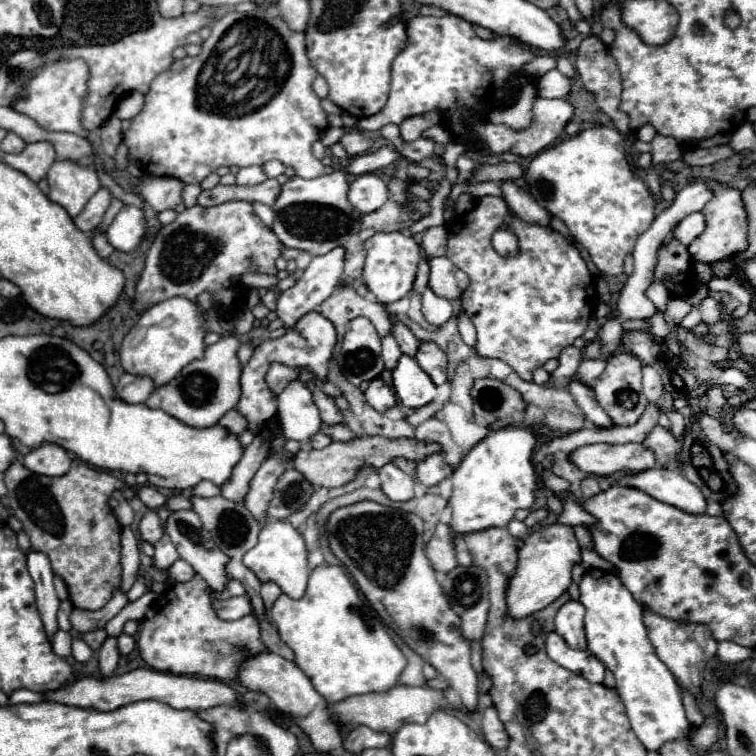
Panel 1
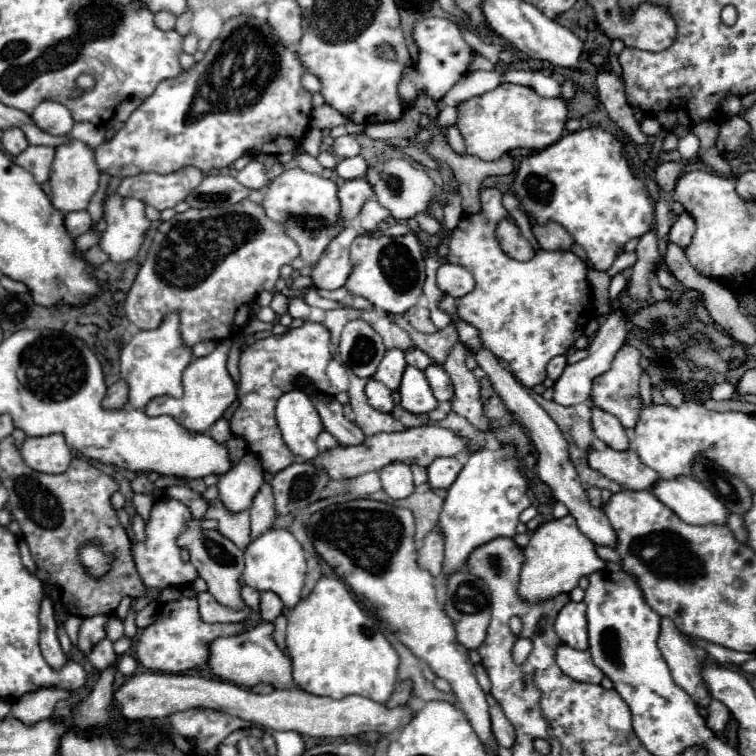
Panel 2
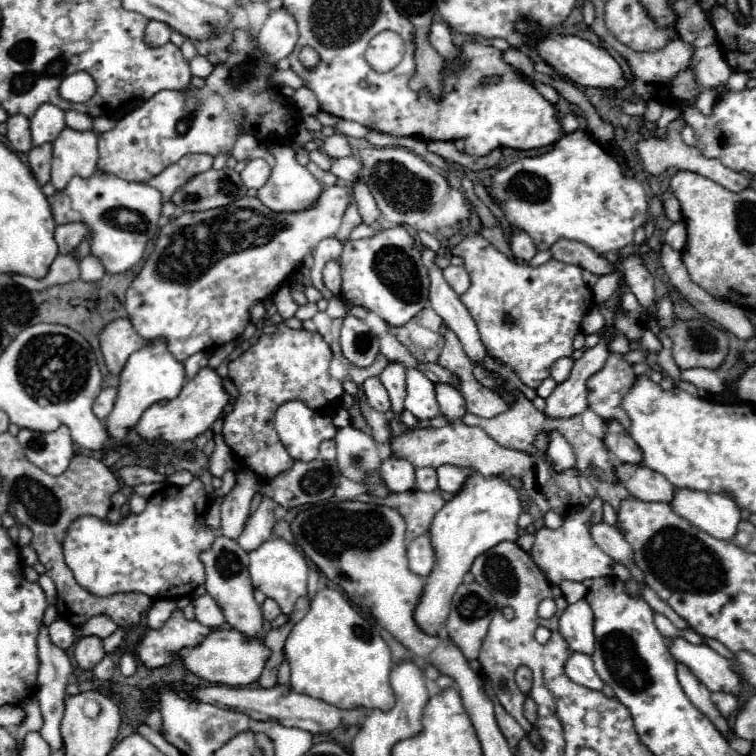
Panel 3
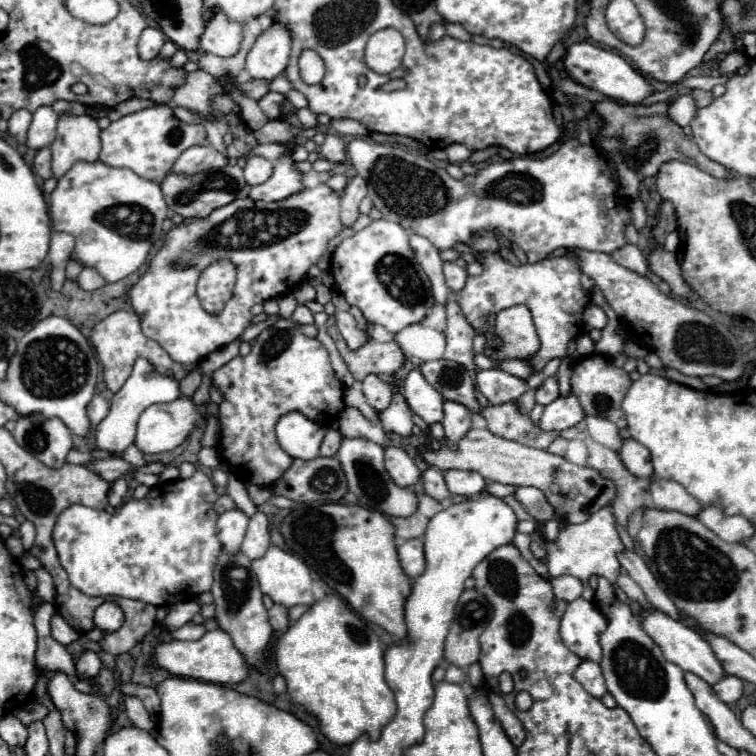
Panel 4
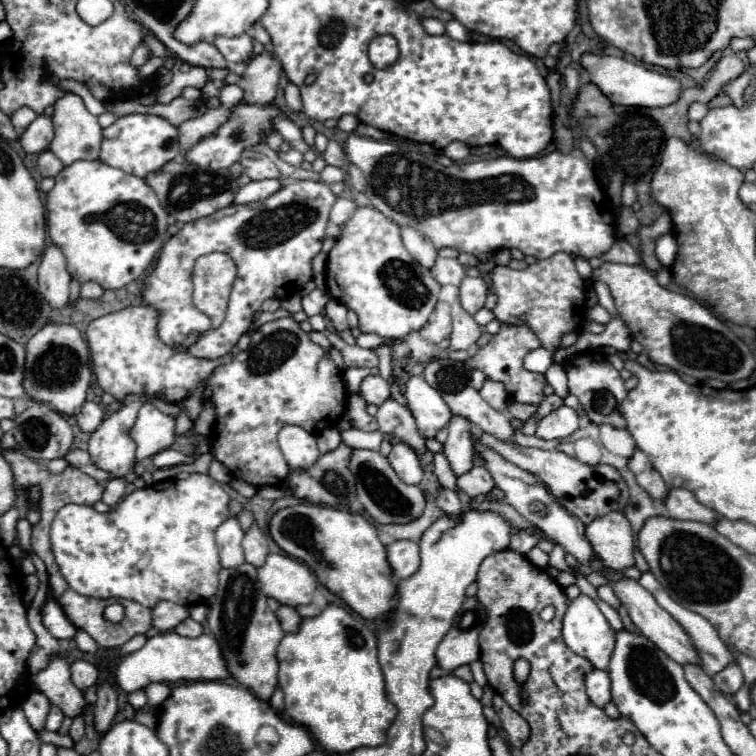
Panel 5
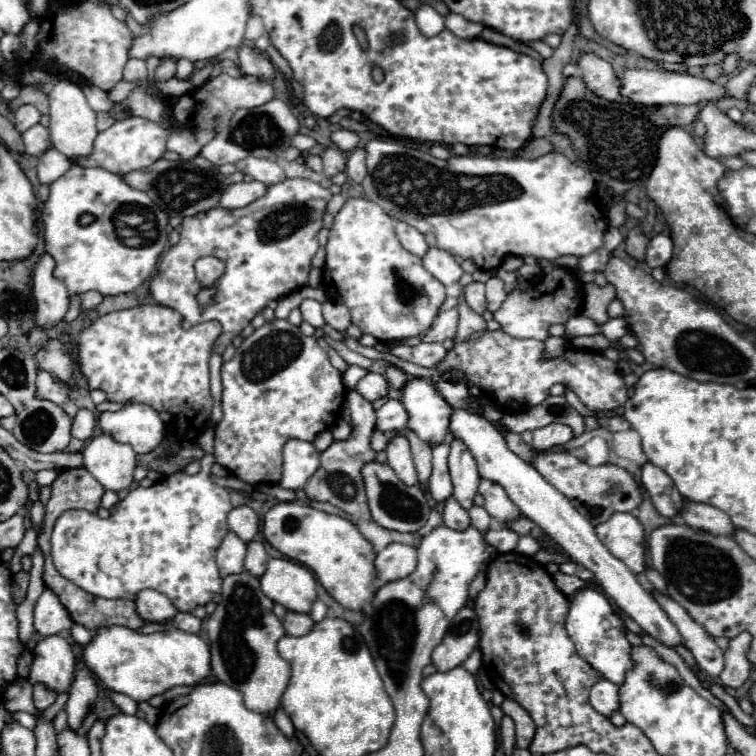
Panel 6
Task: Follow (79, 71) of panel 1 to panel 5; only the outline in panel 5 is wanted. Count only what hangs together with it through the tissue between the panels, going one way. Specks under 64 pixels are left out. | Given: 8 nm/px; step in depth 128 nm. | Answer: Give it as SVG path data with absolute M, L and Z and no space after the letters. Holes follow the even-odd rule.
M38 114L36 120L26 128L26 132L20 136L20 144L26 152L34 154L34 152L44 152L54 136L54 128L52 128L52 118Z

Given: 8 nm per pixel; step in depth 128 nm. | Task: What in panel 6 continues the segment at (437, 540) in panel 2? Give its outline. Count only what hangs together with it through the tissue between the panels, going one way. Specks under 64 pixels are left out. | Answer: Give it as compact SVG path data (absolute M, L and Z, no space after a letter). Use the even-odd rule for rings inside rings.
M390 544L376 554L374 566L378 570L378 582L386 584L400 580L416 568L416 548L408 544Z

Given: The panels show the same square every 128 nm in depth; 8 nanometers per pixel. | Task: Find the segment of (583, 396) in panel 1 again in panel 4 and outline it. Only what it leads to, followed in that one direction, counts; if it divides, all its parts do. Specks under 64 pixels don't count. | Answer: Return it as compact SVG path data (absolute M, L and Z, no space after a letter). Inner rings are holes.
M626 438L618 450L624 466L634 474L634 476L640 476L640 478L646 478L650 480L654 470L652 470L652 462L650 462L650 452L636 440L632 438Z

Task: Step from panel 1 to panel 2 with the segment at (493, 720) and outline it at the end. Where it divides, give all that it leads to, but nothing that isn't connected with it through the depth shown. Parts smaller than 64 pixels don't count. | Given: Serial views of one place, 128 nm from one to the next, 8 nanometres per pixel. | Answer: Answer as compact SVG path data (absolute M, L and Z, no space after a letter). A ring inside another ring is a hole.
M488 696L488 704L490 704L490 718L492 718L492 734L498 746L502 748L512 748L514 744L514 726L510 724L510 720L504 716L500 704Z

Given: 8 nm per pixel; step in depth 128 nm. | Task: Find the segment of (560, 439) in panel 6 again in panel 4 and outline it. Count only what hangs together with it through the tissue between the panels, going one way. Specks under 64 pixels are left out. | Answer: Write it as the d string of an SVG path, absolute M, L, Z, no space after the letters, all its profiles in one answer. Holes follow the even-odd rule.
M574 392L568 396L558 396L554 402L544 406L544 414L540 418L542 430L566 430L578 424L584 418L584 408L580 406Z

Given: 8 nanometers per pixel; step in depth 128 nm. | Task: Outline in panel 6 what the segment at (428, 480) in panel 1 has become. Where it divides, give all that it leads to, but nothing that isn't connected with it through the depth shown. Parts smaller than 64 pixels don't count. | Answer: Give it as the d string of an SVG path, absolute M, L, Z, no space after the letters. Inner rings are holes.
M480 480L480 486L478 486L478 494L484 496L486 500L486 510L488 514L498 520L498 522L508 522L508 520L514 520L520 516L518 508L512 504L512 500L506 496L504 488L494 484L494 482L488 482L488 480Z

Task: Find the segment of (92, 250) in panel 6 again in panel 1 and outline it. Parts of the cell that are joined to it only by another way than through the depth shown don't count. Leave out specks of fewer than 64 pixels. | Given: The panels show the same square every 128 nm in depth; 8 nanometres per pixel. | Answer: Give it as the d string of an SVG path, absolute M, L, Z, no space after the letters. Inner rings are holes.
M122 206L122 210L116 214L110 228L106 230L106 238L116 250L130 252L140 244L144 232L146 232L144 212L136 206Z

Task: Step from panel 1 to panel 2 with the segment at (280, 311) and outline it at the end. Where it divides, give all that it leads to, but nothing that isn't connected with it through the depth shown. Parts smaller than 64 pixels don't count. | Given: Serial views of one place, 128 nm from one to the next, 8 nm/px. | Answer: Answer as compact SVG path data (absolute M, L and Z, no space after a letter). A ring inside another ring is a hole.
M346 226L342 234L338 234L326 254L312 266L312 286L318 290L336 290L346 284L352 264L350 264L350 244L358 236L352 226ZM290 296L288 298L288 314L292 318L306 320L310 316L310 306L304 302L304 296Z

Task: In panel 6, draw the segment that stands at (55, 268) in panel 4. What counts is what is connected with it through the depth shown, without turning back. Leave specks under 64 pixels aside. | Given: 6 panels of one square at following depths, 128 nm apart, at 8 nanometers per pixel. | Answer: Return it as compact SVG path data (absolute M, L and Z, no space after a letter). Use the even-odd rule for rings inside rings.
M44 254L34 270L34 298L38 326L56 326L68 310L68 288L62 280L54 278L56 262L50 254Z

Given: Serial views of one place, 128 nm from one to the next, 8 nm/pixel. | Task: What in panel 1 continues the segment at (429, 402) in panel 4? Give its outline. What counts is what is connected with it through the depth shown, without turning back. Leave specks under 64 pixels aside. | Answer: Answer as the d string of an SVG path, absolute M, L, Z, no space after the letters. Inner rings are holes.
M402 354L398 360L398 366L392 370L392 386L396 390L398 400L406 406L406 408L420 408L428 402L432 402L436 398L436 384L432 382L432 378L420 368L420 364L416 362L416 358Z

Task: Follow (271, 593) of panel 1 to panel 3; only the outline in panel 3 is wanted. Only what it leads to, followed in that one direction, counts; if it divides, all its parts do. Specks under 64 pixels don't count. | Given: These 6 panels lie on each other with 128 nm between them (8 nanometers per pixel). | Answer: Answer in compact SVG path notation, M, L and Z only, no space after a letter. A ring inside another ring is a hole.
M266 598L262 604L262 614L264 614L264 620L272 622L280 614L280 606L272 598Z

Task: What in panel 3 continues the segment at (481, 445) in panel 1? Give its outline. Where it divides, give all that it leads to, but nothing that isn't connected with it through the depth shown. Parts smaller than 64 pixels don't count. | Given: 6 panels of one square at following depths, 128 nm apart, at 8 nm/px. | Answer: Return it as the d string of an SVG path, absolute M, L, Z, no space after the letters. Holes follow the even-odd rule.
M472 472L462 490L452 496L444 504L444 508L434 516L430 526L430 538L436 550L436 566L426 576L426 586L422 600L414 612L418 626L428 634L442 632L442 624L450 612L450 602L456 588L462 584L464 574L470 570L476 556L490 550L492 546L504 540L518 538L518 516L522 514L520 494L514 486L508 484L506 478L500 476L480 476L480 472Z

